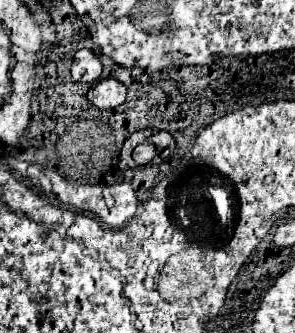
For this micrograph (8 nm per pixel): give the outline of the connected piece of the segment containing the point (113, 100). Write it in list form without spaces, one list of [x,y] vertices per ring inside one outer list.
[[[112,78],[100,80],[88,90],[88,100],[94,106],[98,106],[100,110],[116,108],[124,102],[124,98],[126,98],[126,86],[118,80],[112,80]]]

